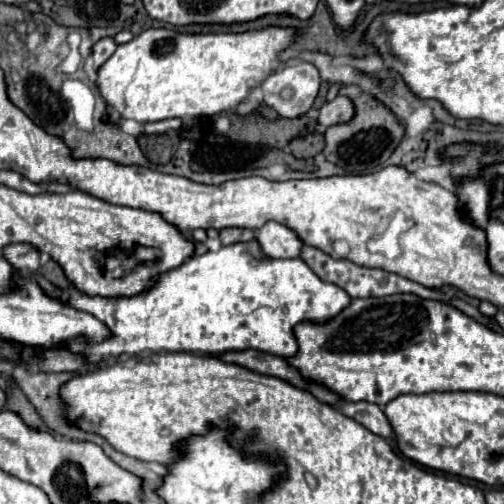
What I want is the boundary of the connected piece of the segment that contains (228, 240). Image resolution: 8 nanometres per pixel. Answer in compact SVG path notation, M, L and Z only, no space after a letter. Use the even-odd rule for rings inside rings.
M225 228L221 230L219 234L219 240L223 246L229 246L229 244L237 244L237 242L245 242L249 238L255 238L253 236L253 230L245 230L245 228Z

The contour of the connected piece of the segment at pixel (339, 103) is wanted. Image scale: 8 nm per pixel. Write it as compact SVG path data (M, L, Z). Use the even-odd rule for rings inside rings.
M337 96L335 100L325 102L325 104L319 108L317 122L327 128L327 126L331 126L331 124L347 122L347 120L351 120L351 116L353 116L351 102L349 102L345 96Z

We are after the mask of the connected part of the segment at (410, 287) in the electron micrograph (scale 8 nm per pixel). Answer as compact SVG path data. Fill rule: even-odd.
M305 246L301 250L301 258L309 264L309 268L325 282L333 282L337 286L341 286L351 298L369 298L369 296L389 296L389 294L399 294L399 292L411 292L411 294L417 294L421 298L433 298L433 300L443 300L447 304L453 304L455 308L459 308L461 312L465 312L467 316L475 318L477 322L483 322L487 328L493 326L493 320L487 318L485 314L481 314L477 308L473 308L471 304L455 298L455 296L449 296L449 294L443 294L439 290L433 290L433 288L425 288L413 280L407 280L403 276L397 276L397 274L391 274L387 270L377 270L377 268L367 268L367 266L359 266L359 264L353 264L349 260L335 260L331 256L327 256L325 252L321 252L319 248L313 248L313 246Z

